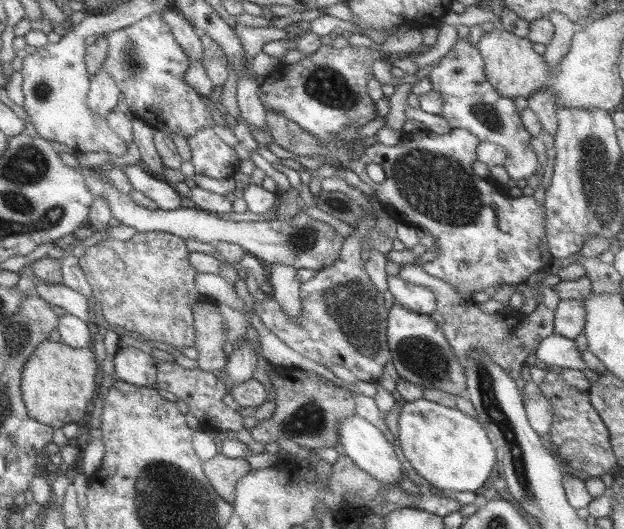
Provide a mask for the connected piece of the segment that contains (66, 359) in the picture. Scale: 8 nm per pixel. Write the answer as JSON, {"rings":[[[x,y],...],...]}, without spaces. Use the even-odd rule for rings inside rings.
{"rings":[[[62,340],[45,341],[36,350],[24,371],[22,389],[31,417],[56,430],[64,430],[68,424],[80,423],[88,415],[88,407],[98,395],[100,370],[95,350],[78,349]]]}

